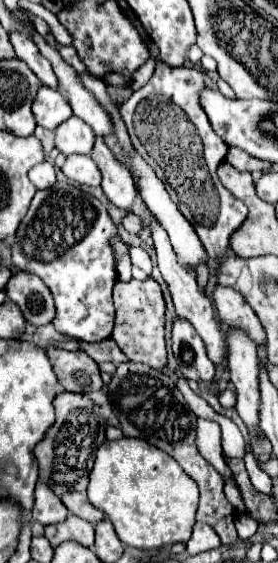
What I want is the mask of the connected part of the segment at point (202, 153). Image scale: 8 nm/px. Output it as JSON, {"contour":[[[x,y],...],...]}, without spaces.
{"contour":[[[157,61],[155,73],[147,81],[147,85],[133,91],[131,97],[121,105],[121,115],[125,119],[133,147],[153,167],[153,171],[163,181],[167,193],[171,195],[171,199],[175,201],[179,211],[193,225],[193,229],[197,231],[209,259],[219,261],[229,249],[229,237],[245,221],[247,207],[239,199],[235,199],[217,179],[217,167],[225,161],[229,147],[225,145],[225,141],[221,141],[221,137],[217,137],[217,133],[213,133],[213,127],[209,125],[209,117],[201,109],[201,103],[199,103],[201,89],[207,89],[203,71],[199,71],[195,67],[173,69],[173,67],[165,65],[163,61]]]}

